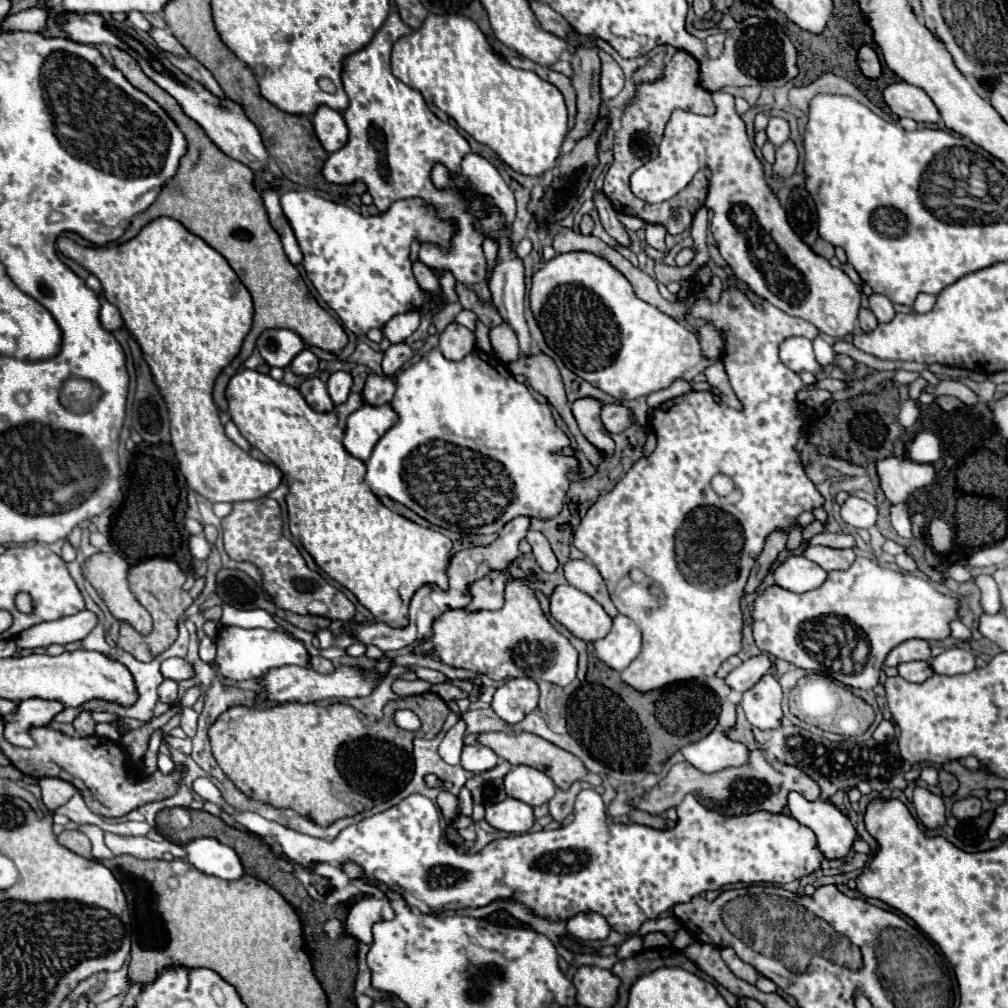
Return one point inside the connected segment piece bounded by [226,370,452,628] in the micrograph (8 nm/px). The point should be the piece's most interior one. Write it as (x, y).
(382, 558)

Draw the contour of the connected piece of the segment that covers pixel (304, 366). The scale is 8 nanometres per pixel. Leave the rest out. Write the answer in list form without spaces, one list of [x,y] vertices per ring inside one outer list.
[[[304,348],[304,350],[290,362],[290,370],[292,370],[294,374],[298,374],[298,376],[308,378],[308,376],[312,376],[312,374],[318,370],[318,358],[316,358],[308,348]]]

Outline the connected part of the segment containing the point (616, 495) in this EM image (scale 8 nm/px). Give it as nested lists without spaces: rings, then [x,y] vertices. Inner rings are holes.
[[[728,286],[720,300],[718,302],[710,302],[706,298],[696,298],[688,310],[688,316],[692,318],[702,318],[706,320],[708,324],[712,324],[722,340],[724,340],[724,348],[722,348],[722,362],[724,362],[724,368],[730,368],[730,386],[734,388],[738,400],[744,404],[742,410],[734,410],[730,408],[728,404],[724,404],[716,394],[710,394],[710,392],[688,392],[688,394],[682,394],[678,398],[672,398],[668,400],[668,404],[662,404],[658,406],[654,412],[652,412],[652,428],[654,428],[654,434],[656,434],[656,448],[654,452],[648,456],[648,458],[640,458],[632,464],[632,468],[626,472],[626,476],[608,492],[608,494],[602,494],[592,506],[590,510],[586,512],[586,516],[582,518],[582,522],[578,524],[576,532],[574,532],[574,546],[586,554],[586,558],[598,568],[598,572],[602,574],[606,586],[608,586],[608,592],[612,596],[612,602],[616,604],[618,612],[632,618],[640,630],[642,630],[642,652],[638,658],[634,658],[630,662],[630,666],[622,672],[622,680],[626,684],[630,684],[632,688],[636,690],[658,690],[670,682],[676,682],[676,680],[692,680],[692,678],[704,678],[704,676],[714,676],[716,670],[720,668],[720,664],[732,656],[732,654],[738,654],[740,648],[742,648],[742,612],[740,612],[740,598],[742,598],[742,590],[744,590],[744,584],[748,580],[748,574],[754,566],[754,560],[758,558],[760,550],[764,548],[764,542],[768,538],[768,534],[780,530],[780,532],[786,532],[786,548],[788,550],[796,550],[800,544],[802,544],[802,526],[798,524],[798,516],[804,512],[804,510],[812,510],[816,506],[822,506],[824,504],[824,498],[822,494],[816,490],[816,486],[812,484],[812,480],[808,478],[806,474],[806,466],[804,466],[804,458],[802,454],[796,450],[796,444],[800,440],[800,434],[804,430],[804,426],[810,426],[812,424],[812,418],[810,414],[806,414],[800,404],[796,402],[796,394],[802,390],[804,382],[800,380],[800,376],[796,372],[792,372],[790,368],[786,368],[780,358],[778,358],[778,346],[786,340],[786,338],[792,338],[792,336],[804,336],[804,338],[816,338],[818,336],[818,328],[812,326],[810,322],[802,320],[802,318],[796,318],[796,316],[790,316],[790,314],[784,314],[782,310],[778,310],[776,306],[772,306],[770,302],[762,302],[760,306],[754,306],[746,294],[736,288],[736,286]],[[716,474],[730,474],[730,478],[734,480],[736,488],[742,492],[742,498],[736,502],[736,504],[722,504],[720,498],[716,496],[716,492],[712,490],[710,486],[710,480],[716,476]],[[632,568],[640,568],[648,578],[646,582],[642,584],[632,584],[630,588],[622,590],[620,594],[616,594],[616,582],[626,576]],[[650,584],[658,584],[662,590],[664,590],[664,598],[654,598],[650,592],[648,592],[648,586]]]

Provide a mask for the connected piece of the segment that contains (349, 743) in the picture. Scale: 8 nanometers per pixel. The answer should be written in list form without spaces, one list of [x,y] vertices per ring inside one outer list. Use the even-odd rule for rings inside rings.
[[[432,692],[386,704],[386,714],[376,722],[370,722],[362,712],[348,704],[318,706],[317,703],[284,702],[272,706],[232,706],[208,728],[208,740],[222,772],[246,796],[278,808],[294,808],[312,822],[328,826],[338,818],[370,810],[372,806],[396,796],[414,774],[414,734],[438,734],[448,714],[450,708],[446,702]],[[404,708],[412,710],[420,718],[420,730],[408,732],[396,726],[394,712]]]

